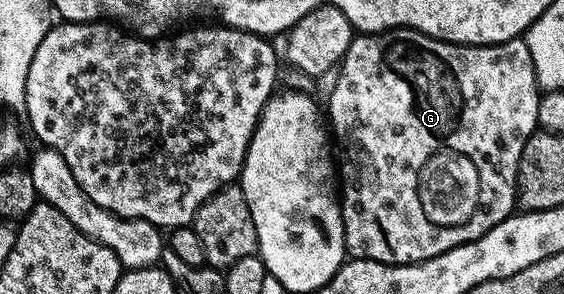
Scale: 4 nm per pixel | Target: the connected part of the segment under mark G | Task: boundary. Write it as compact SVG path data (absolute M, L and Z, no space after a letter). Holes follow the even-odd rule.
M388 29L386 33L365 33L352 36L351 46L338 66L339 78L331 89L331 117L329 113L329 129L337 146L337 173L341 178L341 208L343 211L343 247L352 258L361 261L380 261L386 265L414 265L417 261L428 261L453 247L461 247L470 241L481 239L485 231L497 227L506 217L517 209L517 186L519 183L519 164L521 151L525 143L536 132L539 125L539 99L541 90L535 78L533 55L529 55L526 40L516 39L500 45L454 45L452 41L438 41L416 29ZM441 150L457 151L465 155L477 167L477 191L475 202L470 206L473 215L460 225L442 225L433 223L429 215L425 215L425 207L421 207L419 198L419 173Z

